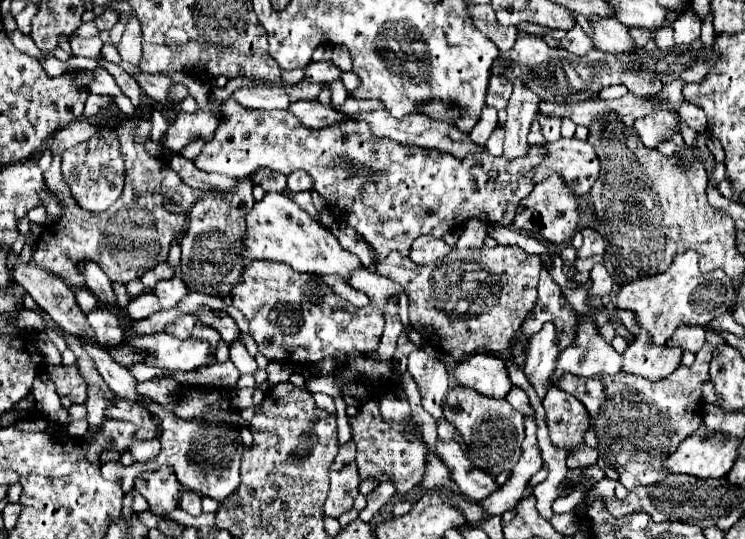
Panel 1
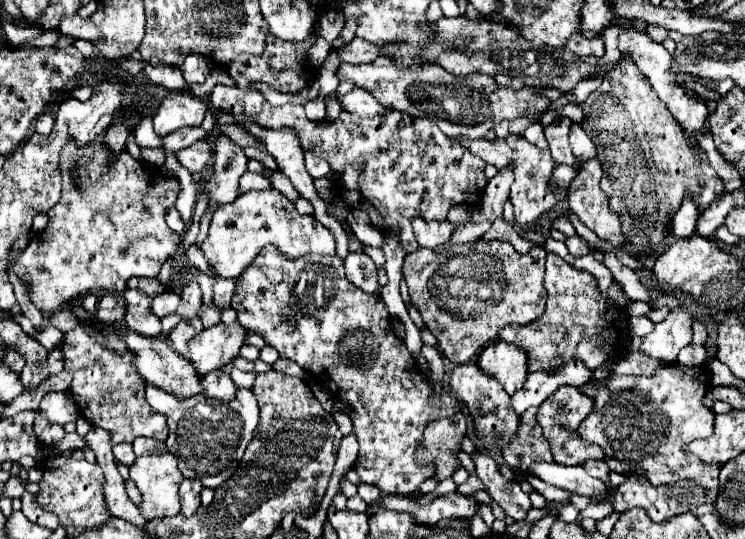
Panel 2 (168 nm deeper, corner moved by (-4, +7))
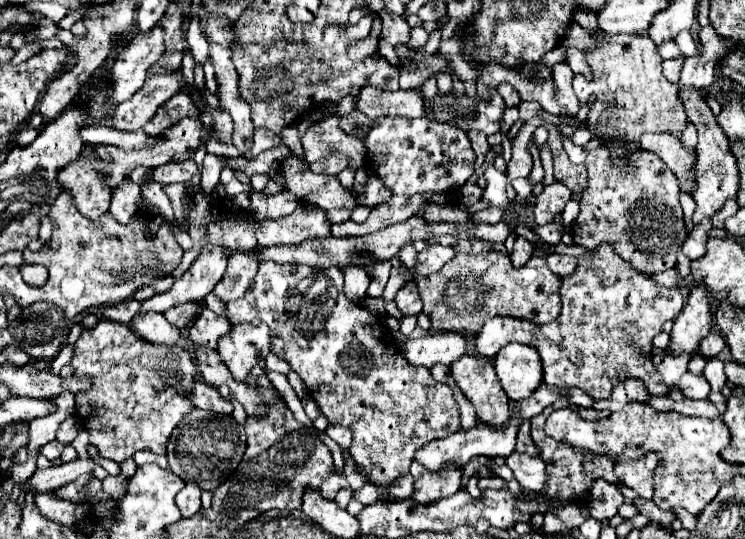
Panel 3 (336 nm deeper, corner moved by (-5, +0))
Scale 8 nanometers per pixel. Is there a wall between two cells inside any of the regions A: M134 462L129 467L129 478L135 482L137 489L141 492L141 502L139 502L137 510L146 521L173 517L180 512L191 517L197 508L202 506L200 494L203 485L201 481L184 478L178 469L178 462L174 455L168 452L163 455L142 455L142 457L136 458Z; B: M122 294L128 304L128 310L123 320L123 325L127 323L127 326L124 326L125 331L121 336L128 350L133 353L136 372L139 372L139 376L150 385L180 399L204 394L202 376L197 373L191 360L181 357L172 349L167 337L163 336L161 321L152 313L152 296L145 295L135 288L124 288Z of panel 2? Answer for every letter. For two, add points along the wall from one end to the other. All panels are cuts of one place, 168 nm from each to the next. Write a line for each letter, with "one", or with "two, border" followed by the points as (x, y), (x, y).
A: two, border (183, 477), (177, 489), (181, 511)
B: two, border (125, 329), (145, 336), (162, 336)

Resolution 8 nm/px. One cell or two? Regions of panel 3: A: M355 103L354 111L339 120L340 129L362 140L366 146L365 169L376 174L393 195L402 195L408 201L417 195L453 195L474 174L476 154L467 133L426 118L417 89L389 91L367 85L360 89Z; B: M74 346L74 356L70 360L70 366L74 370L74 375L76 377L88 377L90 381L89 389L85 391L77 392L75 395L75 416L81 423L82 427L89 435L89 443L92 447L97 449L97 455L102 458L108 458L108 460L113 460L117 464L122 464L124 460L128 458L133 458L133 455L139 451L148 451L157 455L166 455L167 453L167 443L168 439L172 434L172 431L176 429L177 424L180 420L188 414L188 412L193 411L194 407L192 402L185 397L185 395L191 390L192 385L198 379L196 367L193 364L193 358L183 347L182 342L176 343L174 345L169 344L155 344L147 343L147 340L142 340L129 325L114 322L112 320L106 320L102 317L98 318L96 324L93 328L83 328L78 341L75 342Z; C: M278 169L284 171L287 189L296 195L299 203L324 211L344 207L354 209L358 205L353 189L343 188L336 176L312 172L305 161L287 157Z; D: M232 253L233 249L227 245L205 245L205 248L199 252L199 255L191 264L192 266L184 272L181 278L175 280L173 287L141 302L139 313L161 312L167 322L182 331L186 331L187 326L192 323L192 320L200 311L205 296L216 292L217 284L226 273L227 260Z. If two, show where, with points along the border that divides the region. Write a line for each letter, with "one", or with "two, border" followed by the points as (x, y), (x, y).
A: two, border (355, 110), (364, 113), (370, 118), (383, 116), (424, 117)
B: one
C: one
D: two, border (200, 304), (187, 301), (169, 307), (163, 313)

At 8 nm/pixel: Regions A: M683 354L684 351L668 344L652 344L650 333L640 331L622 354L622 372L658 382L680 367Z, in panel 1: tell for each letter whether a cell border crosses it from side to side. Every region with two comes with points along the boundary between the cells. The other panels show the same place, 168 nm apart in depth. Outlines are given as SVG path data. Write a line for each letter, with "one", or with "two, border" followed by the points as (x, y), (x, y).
A: one

